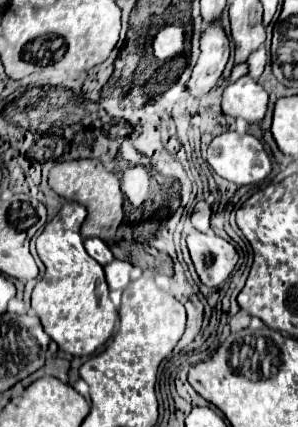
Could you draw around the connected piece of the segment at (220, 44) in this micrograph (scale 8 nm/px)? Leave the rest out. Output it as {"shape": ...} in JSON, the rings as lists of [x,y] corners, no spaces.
{"shape":[[[221,23],[205,27],[199,43],[201,43],[201,55],[189,79],[191,95],[203,95],[209,89],[213,89],[215,81],[221,77],[223,67],[229,59],[229,41]]]}

